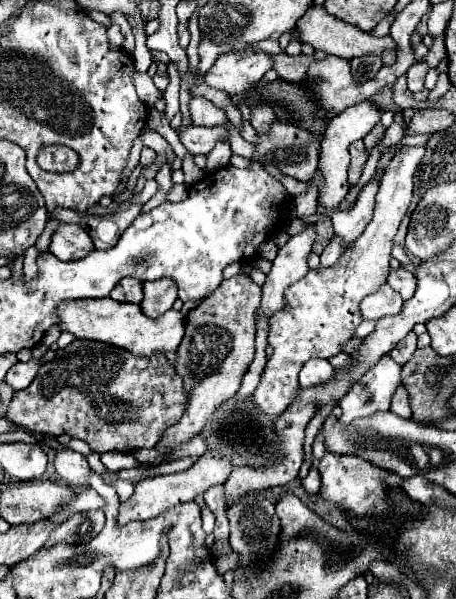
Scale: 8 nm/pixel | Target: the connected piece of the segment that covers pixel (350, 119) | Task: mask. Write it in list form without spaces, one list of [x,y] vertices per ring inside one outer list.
[[[364,100],[362,104],[354,104],[354,106],[346,108],[344,112],[340,112],[338,116],[334,116],[328,122],[328,128],[326,128],[324,140],[322,140],[322,148],[320,148],[320,172],[322,172],[322,178],[324,178],[324,184],[322,184],[318,202],[320,202],[320,206],[324,206],[324,210],[338,208],[338,204],[348,194],[348,190],[350,190],[350,182],[348,182],[348,164],[350,164],[348,146],[356,140],[362,140],[380,122],[380,116],[382,116],[382,108],[372,100]]]

